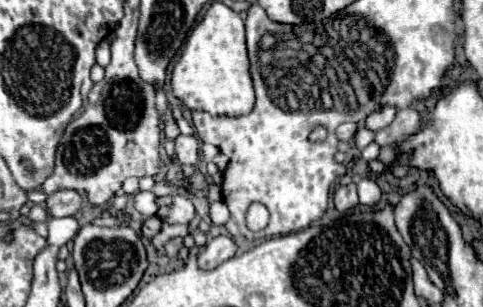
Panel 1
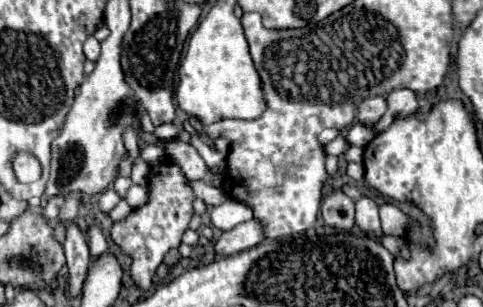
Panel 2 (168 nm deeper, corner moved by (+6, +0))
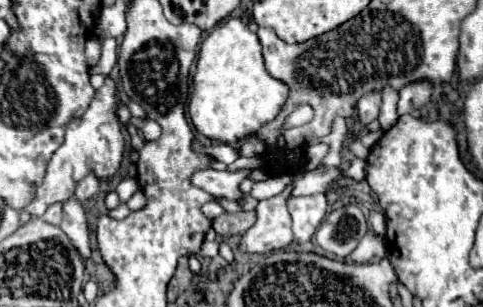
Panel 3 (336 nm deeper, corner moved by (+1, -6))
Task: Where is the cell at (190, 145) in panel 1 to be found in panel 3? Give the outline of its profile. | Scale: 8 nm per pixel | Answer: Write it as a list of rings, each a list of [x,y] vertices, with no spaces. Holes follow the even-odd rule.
[[[203,169],[193,175],[193,185],[229,201],[243,201],[243,193],[239,189],[241,181],[251,173],[251,169],[239,169],[239,171],[215,171],[215,169]]]

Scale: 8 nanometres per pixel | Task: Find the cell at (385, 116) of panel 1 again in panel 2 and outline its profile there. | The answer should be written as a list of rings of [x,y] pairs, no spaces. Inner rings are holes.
[[[370,97],[358,105],[358,121],[364,125],[374,125],[386,113],[388,105],[384,97]]]

